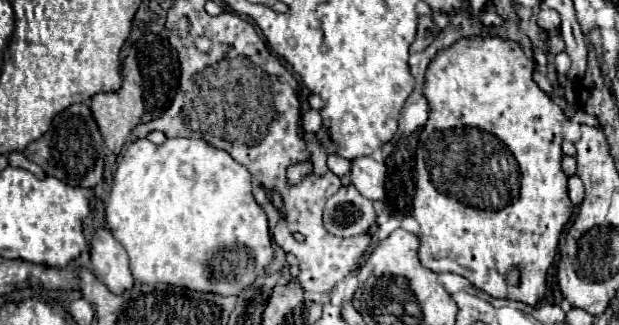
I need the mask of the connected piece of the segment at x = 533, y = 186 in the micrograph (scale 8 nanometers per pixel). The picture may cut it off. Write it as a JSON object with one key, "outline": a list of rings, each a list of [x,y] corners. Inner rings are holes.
{"outline":[[[464,37],[454,45],[438,51],[434,61],[428,65],[424,97],[428,99],[428,121],[422,127],[420,143],[416,147],[416,195],[414,195],[414,219],[420,223],[420,261],[430,271],[456,273],[474,283],[476,289],[492,295],[536,305],[546,291],[546,271],[554,261],[562,227],[568,223],[574,205],[568,199],[566,173],[562,171],[562,127],[566,123],[564,111],[534,83],[534,61],[528,59],[522,47],[514,41],[500,37]]]}

